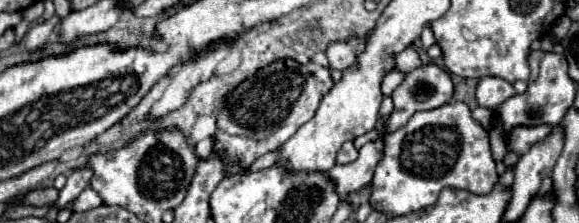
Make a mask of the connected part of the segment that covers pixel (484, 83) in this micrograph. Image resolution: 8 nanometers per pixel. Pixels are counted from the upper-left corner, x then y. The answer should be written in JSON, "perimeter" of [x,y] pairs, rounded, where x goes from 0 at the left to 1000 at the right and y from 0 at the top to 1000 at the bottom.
{"perimeter":[[[834,345],[824,381],[824,408],[820,408],[827,480],[841,480],[848,498],[855,498],[883,426],[889,426],[886,381],[872,354],[862,354],[862,345]]]}

